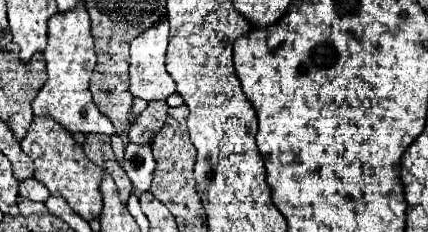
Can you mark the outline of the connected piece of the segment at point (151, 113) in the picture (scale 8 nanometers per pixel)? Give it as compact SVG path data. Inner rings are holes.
M153 101L148 104L148 108L138 116L138 120L130 126L128 138L132 142L148 142L160 132L160 126L164 124L168 105L166 101Z

